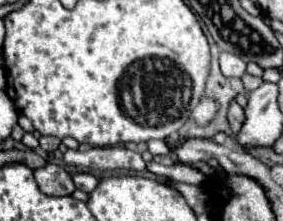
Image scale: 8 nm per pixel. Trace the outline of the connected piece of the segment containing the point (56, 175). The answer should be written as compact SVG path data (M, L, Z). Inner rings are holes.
M49 162L33 170L33 174L35 174L39 190L45 192L47 196L69 196L75 190L71 174L63 166Z

